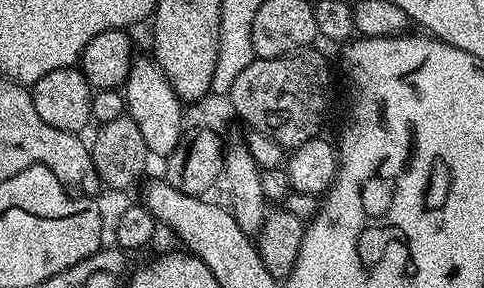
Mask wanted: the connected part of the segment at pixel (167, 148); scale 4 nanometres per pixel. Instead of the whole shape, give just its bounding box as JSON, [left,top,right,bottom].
[125,59,185,159]

